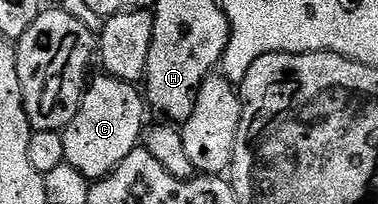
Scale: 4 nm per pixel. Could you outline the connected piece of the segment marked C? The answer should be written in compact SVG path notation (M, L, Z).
M92 76L88 80L86 89L83 90L83 98L77 115L73 115L71 122L61 131L65 139L66 164L77 167L77 171L81 171L81 175L85 175L87 180L92 183L110 175L117 167L117 163L121 163L121 159L125 159L125 155L140 148L145 122L148 120L146 117L147 113L149 114L149 106L144 94L140 90L138 93L135 89L138 88L132 82L122 81L116 77Z

